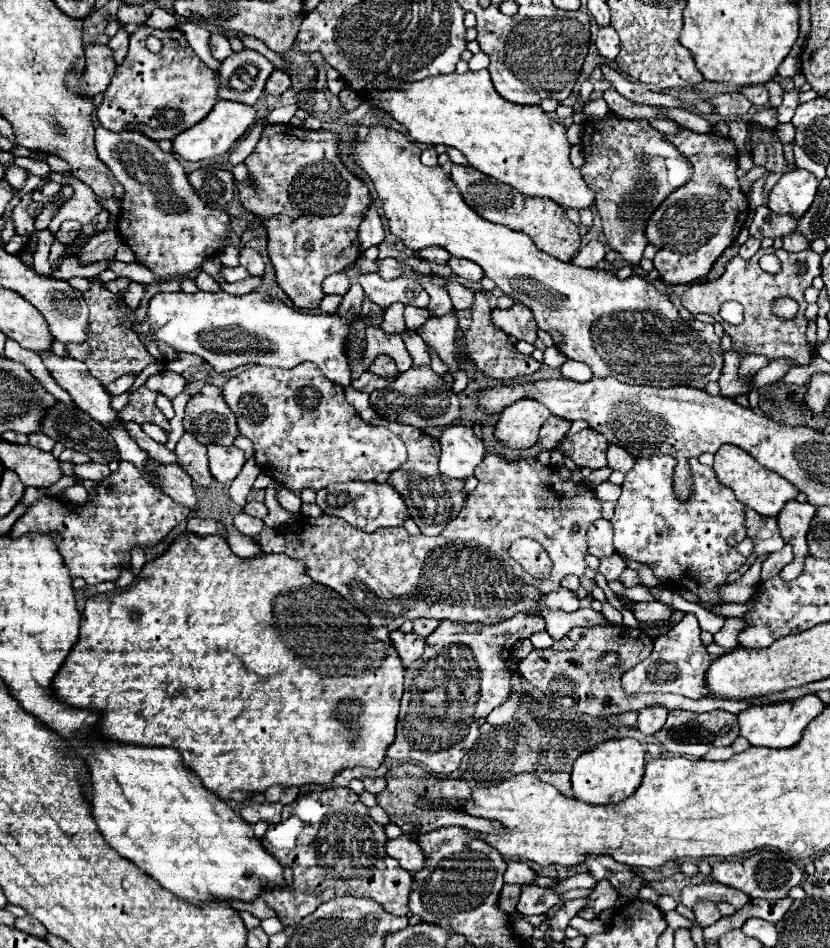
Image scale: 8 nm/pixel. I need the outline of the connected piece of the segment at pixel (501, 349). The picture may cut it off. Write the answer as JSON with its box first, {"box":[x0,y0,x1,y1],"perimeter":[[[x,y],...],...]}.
{"box":[457,294,541,380],"perimeter":[[[475,294],[475,304],[457,314],[459,328],[465,334],[465,344],[471,348],[469,356],[473,358],[477,368],[483,374],[497,378],[497,380],[513,380],[517,376],[527,376],[527,374],[537,372],[541,368],[541,364],[535,362],[533,356],[519,354],[517,348],[513,346],[513,342],[509,340],[509,336],[505,336],[505,332],[501,332],[499,328],[493,326],[493,322],[489,320],[489,312],[491,312],[491,308],[487,304],[487,298],[483,294]]]}

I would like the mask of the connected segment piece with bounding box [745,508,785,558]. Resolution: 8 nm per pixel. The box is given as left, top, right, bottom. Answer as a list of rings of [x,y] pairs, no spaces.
[[[745,510],[745,526],[747,526],[747,536],[755,544],[755,552],[761,558],[763,552],[777,552],[785,546],[779,528],[777,528],[777,518],[765,518],[759,516],[753,510]]]

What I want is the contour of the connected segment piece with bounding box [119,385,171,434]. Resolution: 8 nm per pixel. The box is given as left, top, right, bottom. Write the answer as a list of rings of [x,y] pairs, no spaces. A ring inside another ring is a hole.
[[[144,385],[136,390],[131,390],[132,394],[125,408],[119,412],[121,420],[125,422],[137,422],[137,424],[145,424],[145,422],[155,422],[159,424],[167,434],[171,432],[171,424],[165,418],[163,412],[159,412],[155,400],[159,396],[159,392],[153,392]]]

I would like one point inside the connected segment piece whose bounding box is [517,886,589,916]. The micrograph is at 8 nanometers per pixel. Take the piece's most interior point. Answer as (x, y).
(534, 900)

